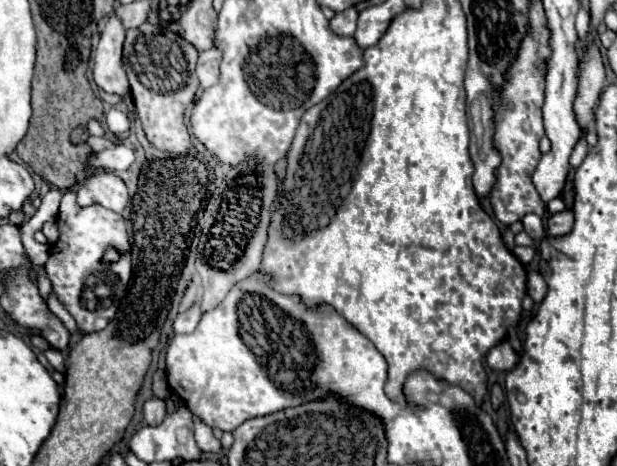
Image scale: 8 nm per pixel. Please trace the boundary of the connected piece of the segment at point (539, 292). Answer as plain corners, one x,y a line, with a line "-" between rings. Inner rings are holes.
530,271
528,273
528,295
540,303
546,295
546,281
542,279
542,275
538,271

